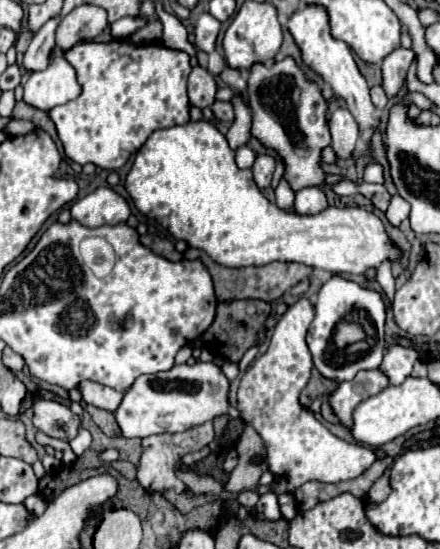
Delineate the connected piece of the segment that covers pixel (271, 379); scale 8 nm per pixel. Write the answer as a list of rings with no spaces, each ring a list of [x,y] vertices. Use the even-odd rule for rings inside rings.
[[[299,298],[293,306],[289,306],[273,330],[267,352],[247,368],[237,390],[237,408],[241,410],[241,418],[265,440],[269,452],[269,470],[275,474],[275,494],[293,494],[309,480],[331,484],[353,480],[375,462],[375,454],[369,446],[341,440],[299,404],[299,394],[313,370],[311,352],[307,350],[305,342],[313,316],[313,304],[307,298]]]

